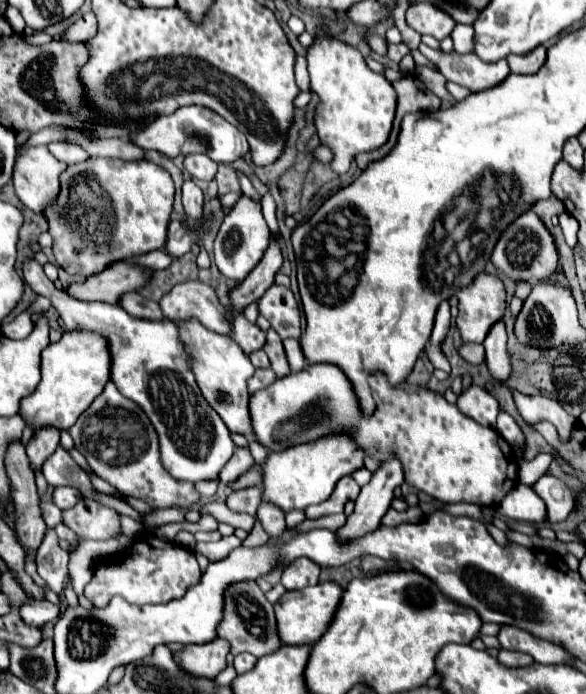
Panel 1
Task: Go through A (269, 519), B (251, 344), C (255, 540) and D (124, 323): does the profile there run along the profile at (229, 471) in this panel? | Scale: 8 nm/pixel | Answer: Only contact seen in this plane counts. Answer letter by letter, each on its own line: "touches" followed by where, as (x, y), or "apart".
A: apart
B: apart
C: apart
D: touches (225, 464)

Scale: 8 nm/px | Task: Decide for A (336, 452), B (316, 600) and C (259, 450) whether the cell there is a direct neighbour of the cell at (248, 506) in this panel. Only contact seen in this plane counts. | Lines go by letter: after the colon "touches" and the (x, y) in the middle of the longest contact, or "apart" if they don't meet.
A: touches (260, 493)
B: apart
C: apart

